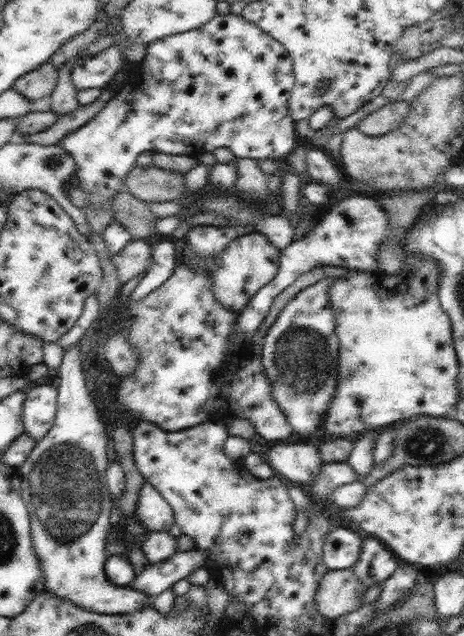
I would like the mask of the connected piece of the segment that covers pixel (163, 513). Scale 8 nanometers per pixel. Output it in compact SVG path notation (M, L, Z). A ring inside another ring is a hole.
M147 482L141 486L135 514L151 532L169 532L171 524L175 522L169 502L165 502L165 498L157 494Z

